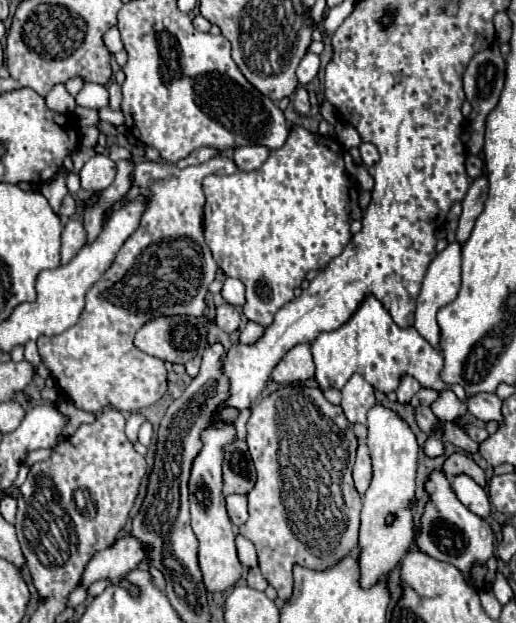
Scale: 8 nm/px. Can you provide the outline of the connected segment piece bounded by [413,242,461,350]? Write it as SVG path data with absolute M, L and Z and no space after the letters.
M453 242L443 252L439 252L435 256L435 260L431 262L431 266L425 274L425 280L423 280L419 298L417 298L417 310L415 310L415 324L413 324L415 330L437 350L439 350L439 342L441 342L441 328L435 320L435 314L441 306L453 302L457 298L459 286L461 286L461 246L457 242Z

